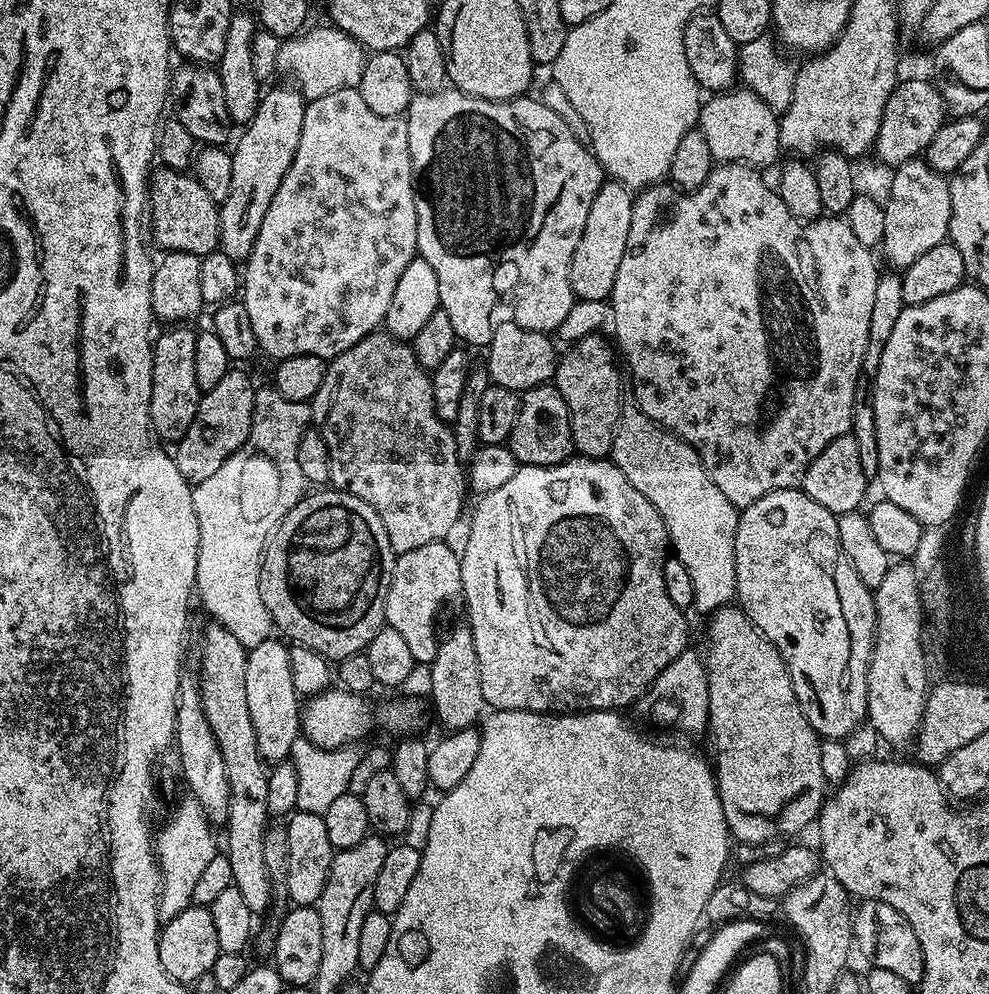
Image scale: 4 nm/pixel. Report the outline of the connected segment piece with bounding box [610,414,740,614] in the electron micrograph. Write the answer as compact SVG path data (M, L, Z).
M639 414L633 415L633 420L625 419L622 427L617 431L614 438L614 446L610 453L610 459L613 464L619 465L622 470L622 474L626 474L626 478L630 478L630 486L634 486L634 490L640 491L645 498L654 506L654 510L658 510L658 514L662 514L662 522L666 526L668 531L668 538L670 541L671 551L682 562L682 566L686 566L687 572L690 573L690 579L694 582L694 598L696 603L694 605L695 611L705 612L705 614L711 614L716 611L717 608L722 608L733 603L736 595L736 567L734 566L734 534L736 533L736 527L740 521L738 515L738 509L732 505L730 498L726 498L726 494L722 494L722 490L718 490L718 486L714 486L714 482L710 482L710 474L706 474L706 470L702 466L700 456L695 450L690 447L684 440L678 439L678 437L672 435L671 432L667 432L664 428L658 424L653 424L651 420L647 420L645 416Z

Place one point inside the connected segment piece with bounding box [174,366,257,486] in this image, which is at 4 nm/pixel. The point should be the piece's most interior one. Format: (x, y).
(223, 419)

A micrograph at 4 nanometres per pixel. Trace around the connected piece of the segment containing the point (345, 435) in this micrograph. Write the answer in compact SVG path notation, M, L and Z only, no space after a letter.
M377 330L371 332L362 342L350 346L342 354L338 354L328 364L326 378L322 378L322 386L318 386L318 394L310 402L312 405L312 424L322 434L326 442L326 450L330 454L330 484L335 491L349 492L358 498L362 498L382 518L382 526L386 526L386 534L390 538L390 546L393 552L409 552L418 550L418 546L426 546L426 542L444 540L447 532L460 520L460 511L464 508L464 492L466 493L466 476L462 471L462 461L456 453L456 443L451 427L445 421L438 418L434 406L434 394L432 393L432 377L425 369L421 368L418 358L414 354L411 343L397 340L388 335L387 331Z

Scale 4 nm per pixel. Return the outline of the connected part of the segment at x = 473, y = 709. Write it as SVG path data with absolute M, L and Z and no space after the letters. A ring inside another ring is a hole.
M468 626L456 628L448 637L440 640L438 654L432 659L430 667L432 669L430 708L431 711L432 708L436 711L437 722L448 732L473 727L485 715L486 705L482 696L478 662L475 660L474 638Z

